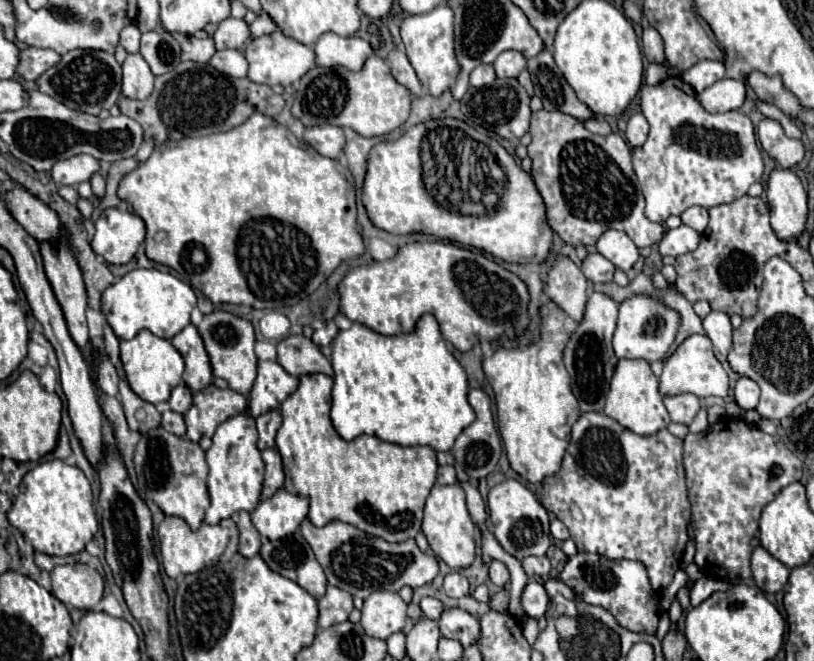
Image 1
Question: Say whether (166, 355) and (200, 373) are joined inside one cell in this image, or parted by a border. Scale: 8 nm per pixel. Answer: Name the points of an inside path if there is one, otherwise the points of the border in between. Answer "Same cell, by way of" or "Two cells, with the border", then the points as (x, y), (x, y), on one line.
Two cells, with the border (170, 341), (172, 346), (182, 356), (185, 364), (183, 383)

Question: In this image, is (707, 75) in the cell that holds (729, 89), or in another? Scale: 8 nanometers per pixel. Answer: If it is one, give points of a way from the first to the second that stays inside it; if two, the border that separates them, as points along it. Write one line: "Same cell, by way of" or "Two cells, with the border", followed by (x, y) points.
Two cells, with the border (697, 93), (703, 92), (706, 88), (709, 88), (710, 86), (712, 86), (712, 84), (715, 84), (718, 80), (721, 80), (723, 77), (725, 77)

